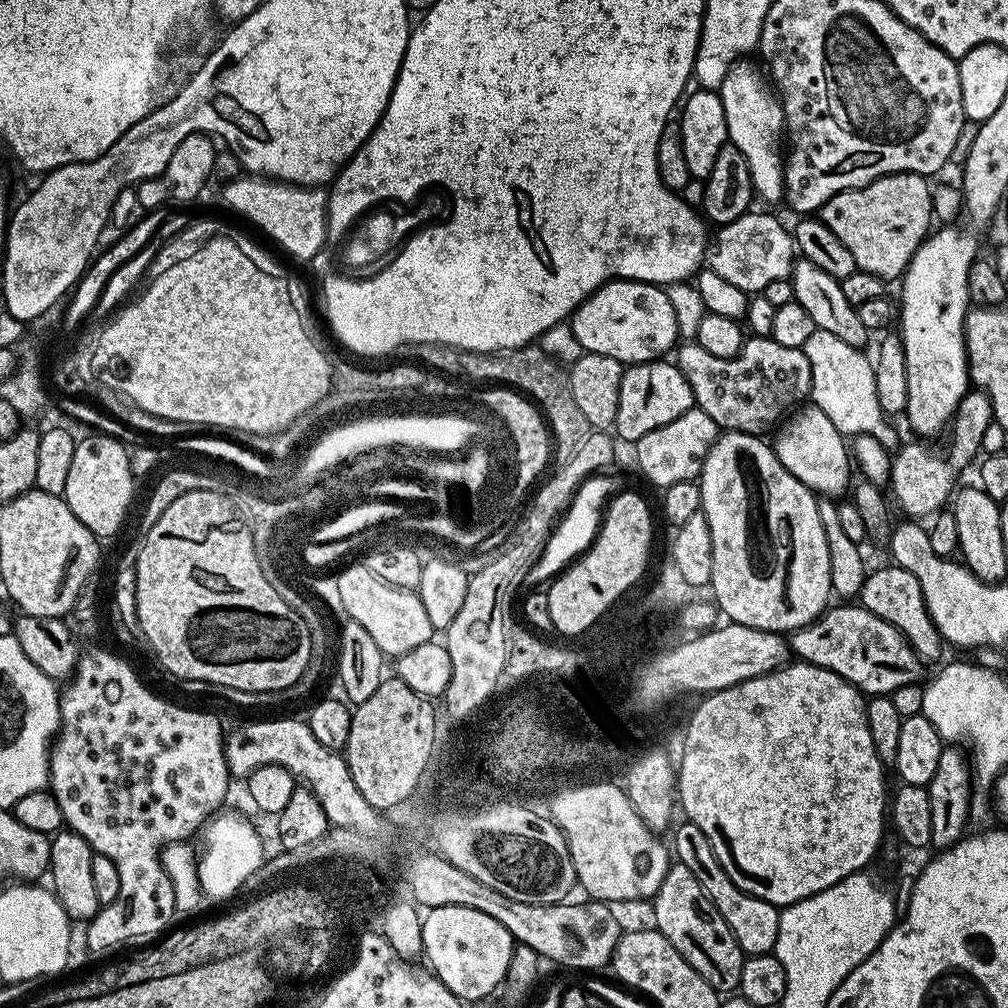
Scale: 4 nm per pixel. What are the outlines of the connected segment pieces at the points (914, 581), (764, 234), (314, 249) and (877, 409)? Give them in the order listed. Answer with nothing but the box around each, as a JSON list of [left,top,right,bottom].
[[858,566,946,662],[706,210,798,294],[223,174,328,262],[803,329,902,452]]

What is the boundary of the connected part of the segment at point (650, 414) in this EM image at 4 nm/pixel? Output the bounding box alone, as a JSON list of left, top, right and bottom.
[614,358,695,442]

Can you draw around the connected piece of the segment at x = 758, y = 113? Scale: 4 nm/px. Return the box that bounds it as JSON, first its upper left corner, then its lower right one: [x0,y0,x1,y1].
[719,58,785,204]

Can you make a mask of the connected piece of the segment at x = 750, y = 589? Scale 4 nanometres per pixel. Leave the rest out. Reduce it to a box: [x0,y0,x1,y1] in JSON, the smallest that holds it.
[698,431,833,634]

